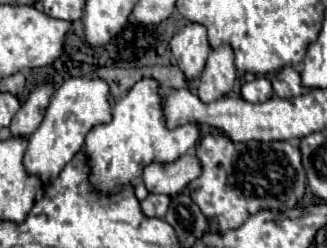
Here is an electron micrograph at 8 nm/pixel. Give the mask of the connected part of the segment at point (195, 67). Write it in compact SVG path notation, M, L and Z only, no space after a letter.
M187 23L179 33L173 35L169 45L185 77L199 79L199 73L203 71L203 65L211 51L207 29L201 23Z

